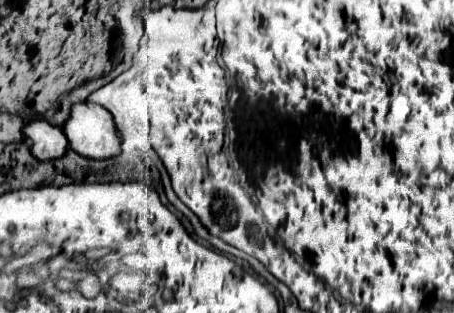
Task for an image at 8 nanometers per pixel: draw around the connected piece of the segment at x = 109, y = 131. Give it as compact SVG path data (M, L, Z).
M93 102L73 106L71 118L63 124L69 148L85 158L113 158L121 152L123 136L107 108Z

